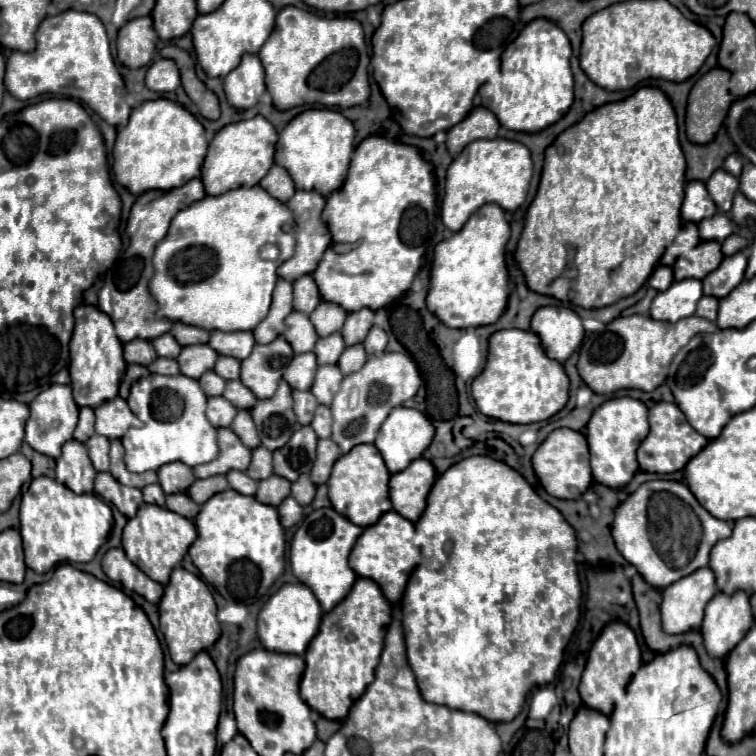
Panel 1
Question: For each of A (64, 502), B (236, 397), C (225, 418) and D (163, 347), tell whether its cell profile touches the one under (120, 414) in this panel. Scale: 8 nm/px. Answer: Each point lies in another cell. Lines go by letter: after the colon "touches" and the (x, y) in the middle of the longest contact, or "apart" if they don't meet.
A: apart
B: apart
C: apart
D: apart

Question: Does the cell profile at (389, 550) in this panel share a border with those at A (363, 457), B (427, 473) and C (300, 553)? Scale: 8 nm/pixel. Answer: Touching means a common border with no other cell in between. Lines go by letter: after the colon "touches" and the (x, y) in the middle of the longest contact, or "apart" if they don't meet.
A: touches (378, 519)
B: touches (401, 515)
C: touches (350, 553)

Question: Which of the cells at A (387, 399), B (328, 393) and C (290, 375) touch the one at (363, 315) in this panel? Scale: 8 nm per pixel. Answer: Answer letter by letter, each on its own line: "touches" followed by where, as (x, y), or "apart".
A: apart
B: apart
C: apart

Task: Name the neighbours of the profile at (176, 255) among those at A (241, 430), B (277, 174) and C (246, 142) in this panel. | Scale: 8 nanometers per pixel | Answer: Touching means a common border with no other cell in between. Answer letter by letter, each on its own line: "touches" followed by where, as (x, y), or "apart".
A: apart
B: touches (271, 194)
C: touches (231, 188)

